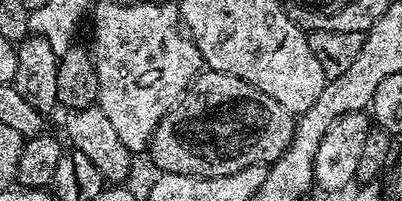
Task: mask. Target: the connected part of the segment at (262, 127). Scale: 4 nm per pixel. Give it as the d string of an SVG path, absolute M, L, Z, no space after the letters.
M207 69L192 82L183 98L159 123L151 139L149 156L160 167L158 170L168 175L196 175L198 179L232 175L246 167L276 163L293 141L296 122L296 116L287 111L285 105L261 93L261 89L249 85L249 81Z

